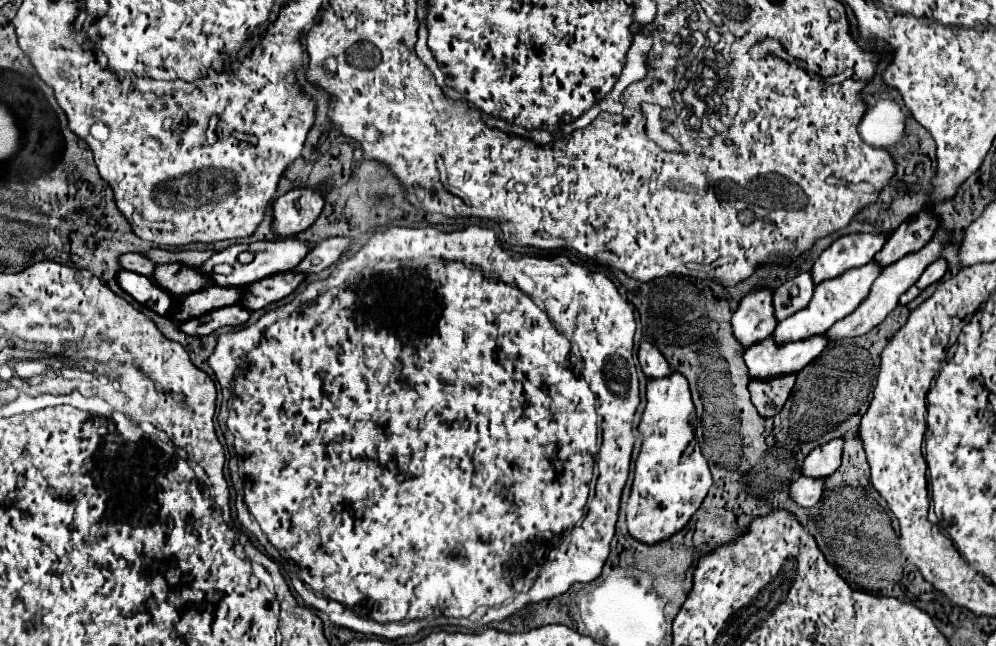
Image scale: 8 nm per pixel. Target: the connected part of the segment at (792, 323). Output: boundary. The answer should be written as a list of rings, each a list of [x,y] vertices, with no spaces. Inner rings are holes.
[[[871,262],[871,264],[865,264],[863,268],[853,268],[851,272],[845,272],[843,276],[837,276],[835,280],[825,280],[823,284],[815,286],[813,298],[803,310],[795,312],[793,316],[785,318],[783,322],[777,322],[777,326],[775,326],[773,334],[771,334],[773,342],[777,346],[781,346],[781,344],[787,344],[787,342],[797,342],[797,340],[805,340],[805,338],[823,334],[837,320],[851,314],[863,302],[863,298],[867,298],[867,292],[871,288],[873,280],[879,276],[879,272],[881,272],[881,268],[875,262]]]

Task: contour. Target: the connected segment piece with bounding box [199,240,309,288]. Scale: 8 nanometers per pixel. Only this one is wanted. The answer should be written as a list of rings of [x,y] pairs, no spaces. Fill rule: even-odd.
[[[271,240],[271,242],[251,242],[251,244],[235,244],[223,252],[217,252],[215,256],[211,256],[209,260],[205,260],[201,266],[199,266],[199,272],[203,276],[207,276],[213,284],[217,286],[223,286],[223,288],[233,288],[233,286],[243,286],[243,284],[251,284],[251,282],[257,282],[257,280],[263,280],[267,276],[275,276],[275,274],[281,274],[281,272],[291,272],[291,268],[295,268],[295,264],[299,264],[297,260],[303,258],[305,254],[309,252],[309,244],[307,242],[301,242],[301,240]],[[243,252],[249,252],[251,254],[251,262],[241,262],[239,256]],[[215,264],[231,264],[233,266],[233,272],[227,274],[227,276],[219,276],[219,274],[213,274],[213,266]]]

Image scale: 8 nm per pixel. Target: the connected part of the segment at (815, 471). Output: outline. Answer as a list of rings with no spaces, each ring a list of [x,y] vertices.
[[[831,440],[823,446],[817,446],[805,460],[801,466],[801,474],[809,476],[809,478],[827,478],[831,476],[841,462],[841,448],[837,444],[837,440]]]

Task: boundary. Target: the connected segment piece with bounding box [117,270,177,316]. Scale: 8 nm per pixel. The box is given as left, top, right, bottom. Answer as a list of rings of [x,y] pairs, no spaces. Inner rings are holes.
[[[121,270],[121,274],[117,274],[117,284],[139,304],[161,316],[169,314],[177,300],[175,296],[167,296],[167,292],[163,292],[161,288],[155,288],[155,284],[151,284],[151,280],[147,280],[145,276],[135,276],[135,272]]]

